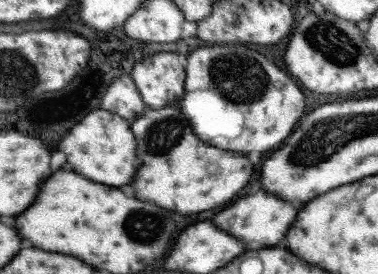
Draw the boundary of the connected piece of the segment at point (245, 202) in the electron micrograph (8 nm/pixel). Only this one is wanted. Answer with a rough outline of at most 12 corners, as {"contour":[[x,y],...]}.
{"contour":[[257,191],[211,221],[247,243],[283,239],[301,203]]}

